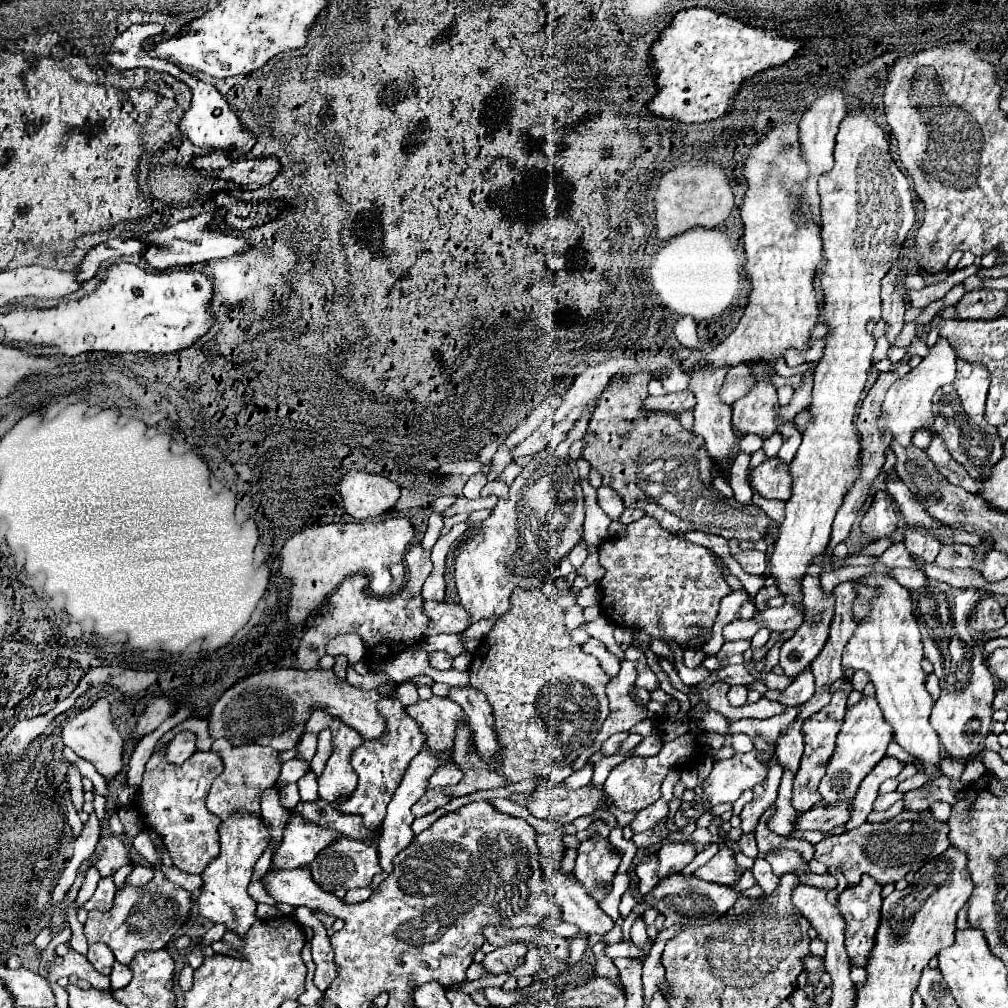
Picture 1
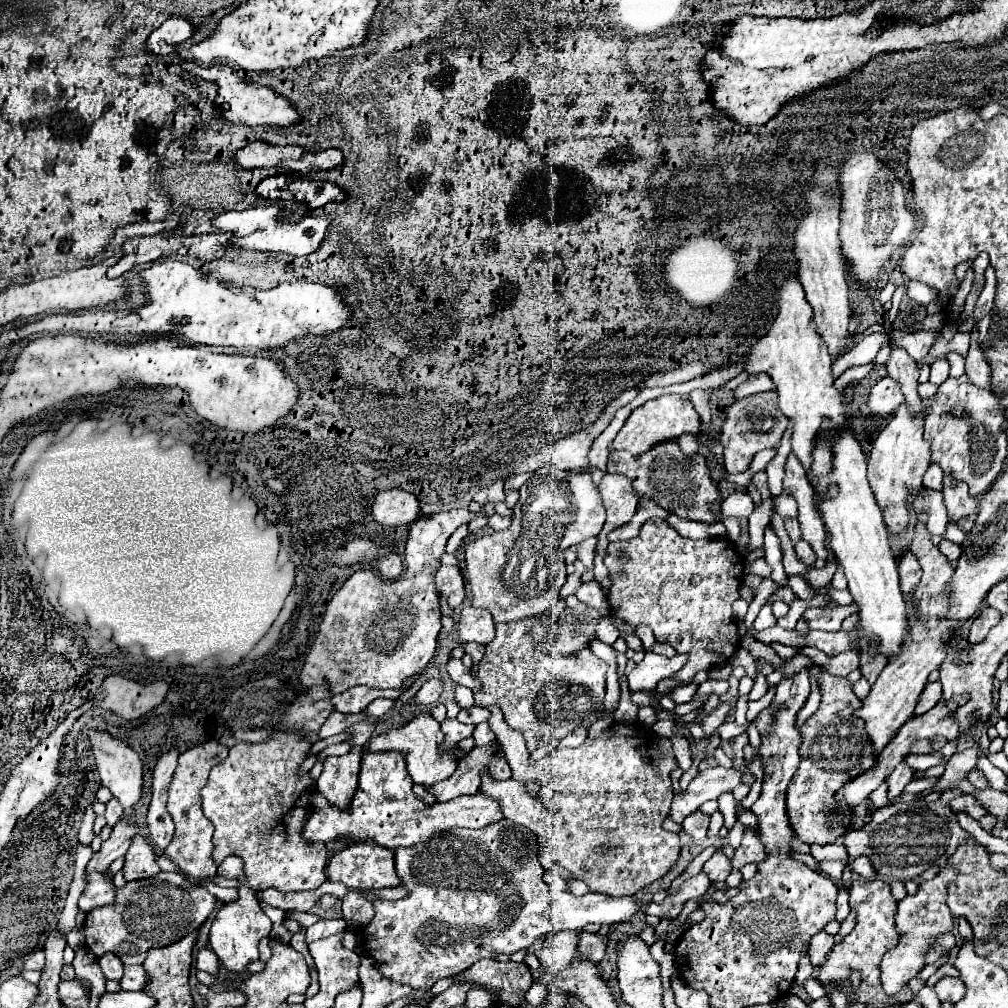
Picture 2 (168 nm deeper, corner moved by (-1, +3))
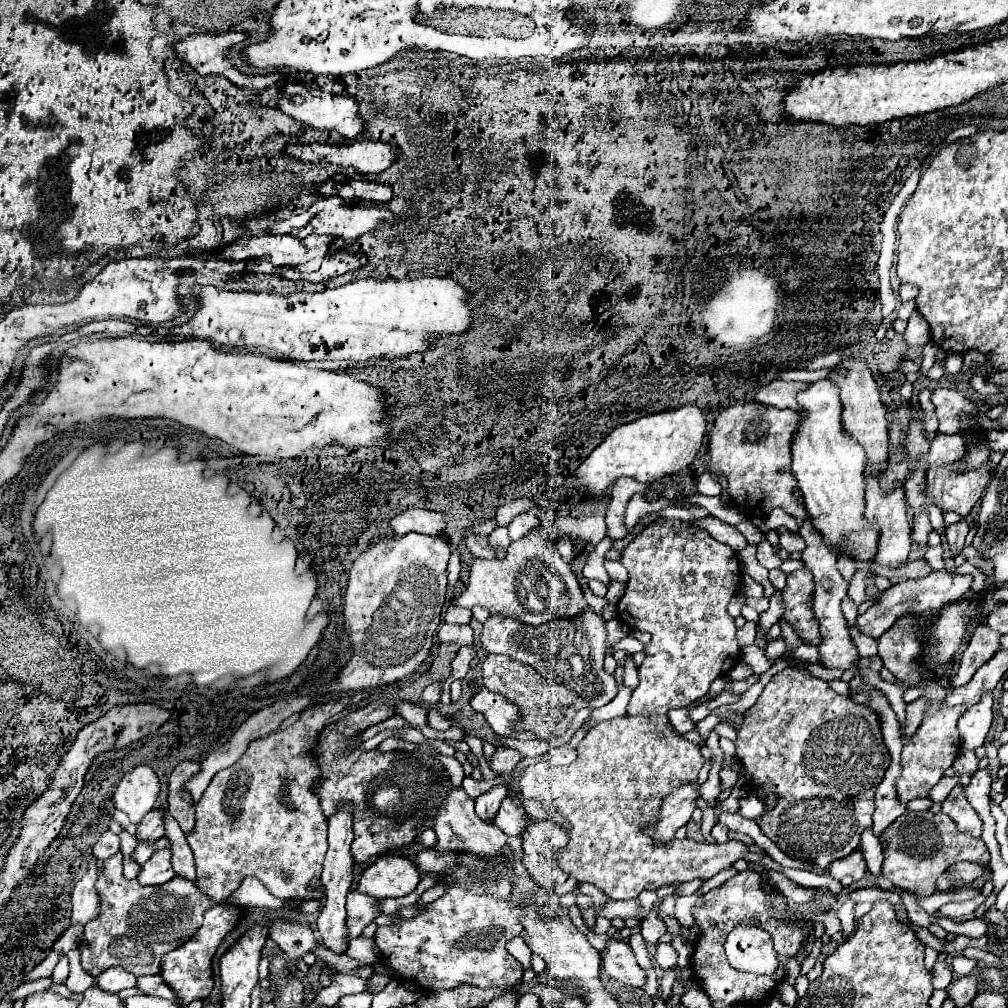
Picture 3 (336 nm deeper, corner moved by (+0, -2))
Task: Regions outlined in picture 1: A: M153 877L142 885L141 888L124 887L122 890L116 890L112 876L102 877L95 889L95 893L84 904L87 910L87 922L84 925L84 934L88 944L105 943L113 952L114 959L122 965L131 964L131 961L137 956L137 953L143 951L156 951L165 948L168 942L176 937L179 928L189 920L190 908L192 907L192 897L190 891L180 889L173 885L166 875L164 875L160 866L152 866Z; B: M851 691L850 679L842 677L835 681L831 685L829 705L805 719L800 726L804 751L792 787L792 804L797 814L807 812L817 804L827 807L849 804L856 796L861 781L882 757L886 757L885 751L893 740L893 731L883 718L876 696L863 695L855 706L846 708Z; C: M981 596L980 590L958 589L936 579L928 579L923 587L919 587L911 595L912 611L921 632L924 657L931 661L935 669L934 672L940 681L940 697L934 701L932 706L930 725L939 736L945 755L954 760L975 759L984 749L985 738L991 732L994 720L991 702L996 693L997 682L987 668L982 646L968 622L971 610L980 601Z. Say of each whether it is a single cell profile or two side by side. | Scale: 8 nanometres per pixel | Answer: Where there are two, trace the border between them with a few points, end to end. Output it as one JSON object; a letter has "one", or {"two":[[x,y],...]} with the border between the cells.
{"A":{"two":[[117,891],[108,910],[91,909],[88,911]]},"B":{"two":[[846,708],[843,722],[835,735],[834,749],[817,785],[820,803]]},"C":"one"}

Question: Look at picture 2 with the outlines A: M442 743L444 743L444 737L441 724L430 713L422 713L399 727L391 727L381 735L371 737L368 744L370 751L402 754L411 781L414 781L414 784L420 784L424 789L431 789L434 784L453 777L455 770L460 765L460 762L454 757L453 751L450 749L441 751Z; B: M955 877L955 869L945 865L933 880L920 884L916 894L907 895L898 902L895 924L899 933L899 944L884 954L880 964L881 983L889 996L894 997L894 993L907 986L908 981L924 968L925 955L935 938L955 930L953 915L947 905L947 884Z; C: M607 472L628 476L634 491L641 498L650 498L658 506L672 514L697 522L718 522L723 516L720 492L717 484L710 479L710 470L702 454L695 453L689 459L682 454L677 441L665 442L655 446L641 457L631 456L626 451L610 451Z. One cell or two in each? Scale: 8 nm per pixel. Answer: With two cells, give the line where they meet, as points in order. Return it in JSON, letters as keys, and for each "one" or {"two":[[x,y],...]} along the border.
{"A":"one","B":"one","C":"one"}

